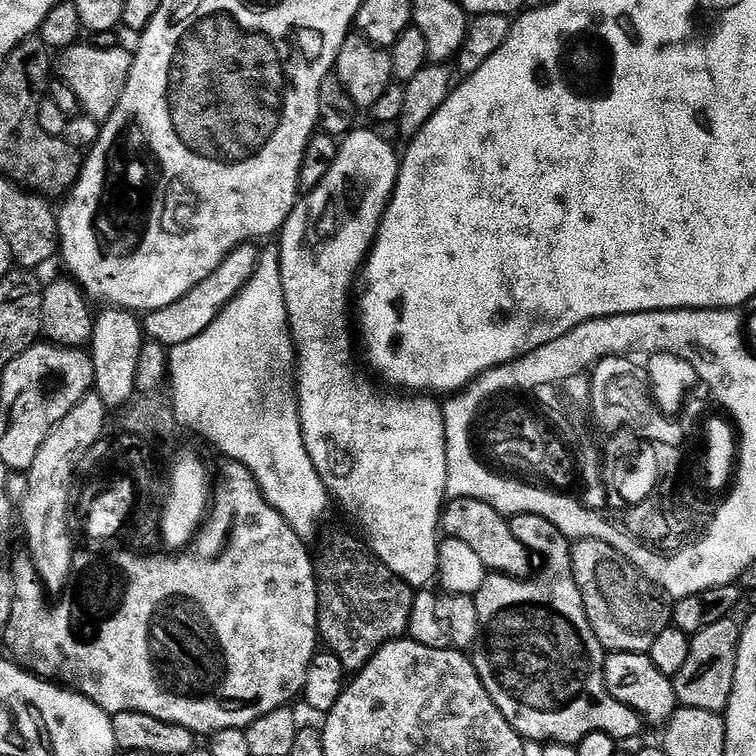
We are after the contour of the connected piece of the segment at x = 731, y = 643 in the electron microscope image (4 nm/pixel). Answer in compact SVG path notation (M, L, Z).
M729 618L706 626L697 636L691 637L692 645L682 670L674 678L677 705L694 710L710 710L721 714L727 712L730 694L734 686L734 670L738 662L741 625Z

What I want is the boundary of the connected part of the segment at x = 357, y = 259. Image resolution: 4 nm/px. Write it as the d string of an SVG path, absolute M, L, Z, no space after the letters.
M353 130L348 133L347 136L343 137L339 141L340 149L338 150L338 158L334 158L334 166L330 166L330 174L326 174L326 178L322 178L322 182L315 188L314 191L307 193L303 198L297 199L296 209L293 210L288 215L288 220L284 223L282 231L279 233L278 241L278 251L280 254L280 269L282 270L282 290L284 291L284 297L286 298L286 310L288 311L288 327L292 330L292 342L296 350L296 355L298 357L298 399L300 402L300 421L302 422L302 438L306 442L306 450L310 454L310 462L314 462L314 470L318 470L318 474L322 478L322 482L330 493L331 499L336 500L345 508L346 511L352 515L352 520L361 528L362 531L368 535L368 540L366 539L367 547L370 549L373 556L376 557L380 563L385 564L389 570L392 571L398 578L402 578L410 585L414 590L424 590L429 587L428 584L437 579L438 576L438 554L440 553L440 545L438 543L438 537L442 532L442 513L444 511L444 506L446 503L446 493L448 490L448 447L446 446L446 426L444 425L444 408L442 404L439 404L436 399L428 394L404 394L408 396L395 396L392 392L383 392L380 388L375 388L370 381L364 380L362 373L356 369L356 356L352 353L352 324L354 328L354 320L348 317L348 295L352 292L352 283L356 280L356 271L363 269L365 267L366 261L371 253L372 245L376 242L376 235L380 233L380 224L384 220L384 212L388 209L388 203L392 200L392 192L396 188L396 179L400 173L400 161L401 157L398 155L398 152L395 152L382 137L379 136L376 132L360 132L361 130Z

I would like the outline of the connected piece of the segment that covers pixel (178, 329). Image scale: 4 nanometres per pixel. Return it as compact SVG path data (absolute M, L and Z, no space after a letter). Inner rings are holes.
M255 243L239 244L236 249L210 274L210 278L202 278L194 290L182 294L178 302L170 302L170 306L162 306L158 310L147 313L143 317L142 327L149 341L163 344L171 350L182 342L190 342L190 338L198 338L214 318L225 308L238 293L244 289L246 282L254 274L257 262L260 261L261 249Z

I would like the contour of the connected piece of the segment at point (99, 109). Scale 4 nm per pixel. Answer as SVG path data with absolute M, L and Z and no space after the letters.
M77 42L71 48L65 48L58 56L58 76L59 79L70 86L70 90L74 90L74 94L78 98L81 109L93 119L103 122L110 118L112 111L118 106L118 102L122 98L122 90L126 90L126 82L130 78L130 70L132 69L131 51L127 52L124 46L117 46L112 49L95 49L86 42Z

